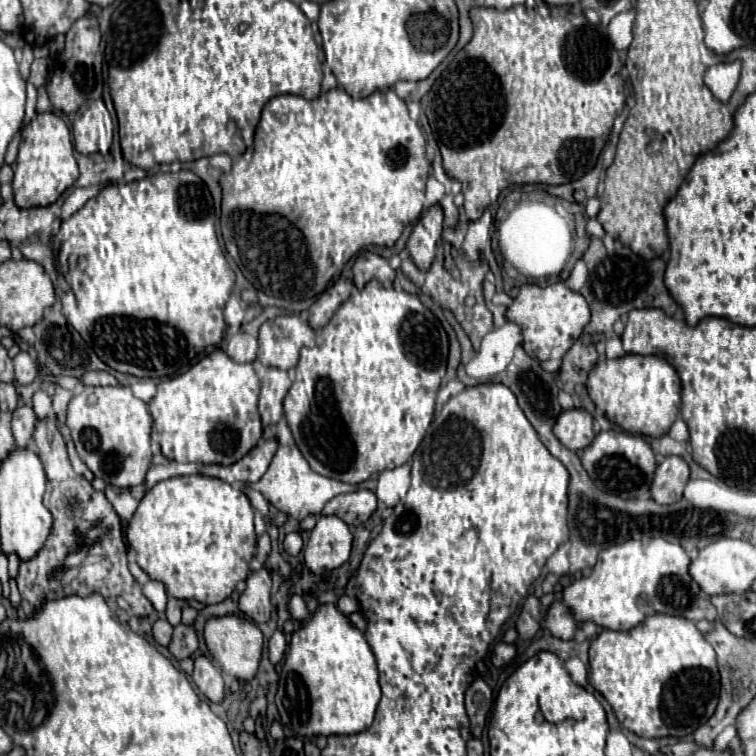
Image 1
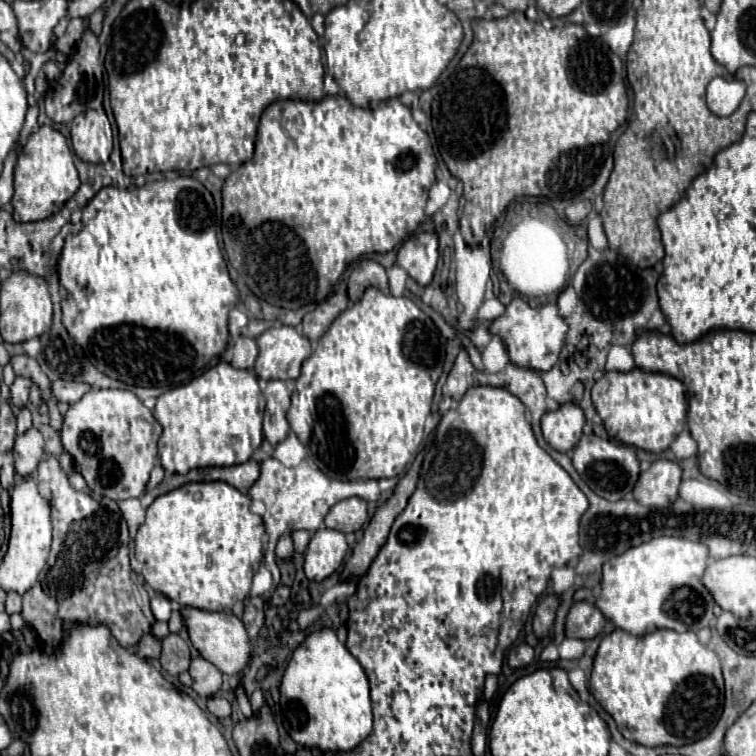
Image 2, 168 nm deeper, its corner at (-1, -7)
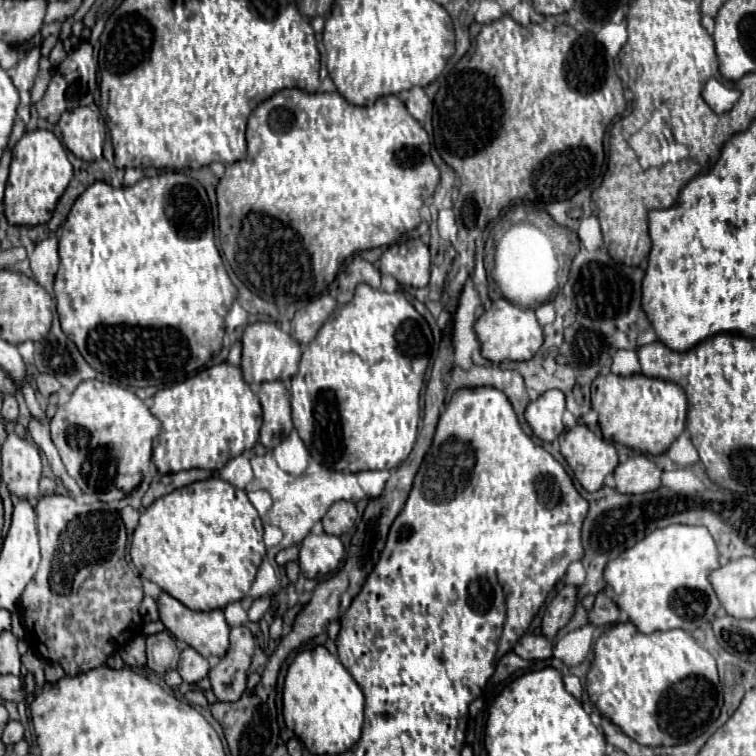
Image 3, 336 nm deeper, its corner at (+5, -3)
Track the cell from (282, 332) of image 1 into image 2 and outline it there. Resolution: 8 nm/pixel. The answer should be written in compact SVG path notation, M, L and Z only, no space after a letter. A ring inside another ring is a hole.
M289 325L269 327L257 337L259 355L255 373L259 379L297 379L301 363L311 355L311 343Z

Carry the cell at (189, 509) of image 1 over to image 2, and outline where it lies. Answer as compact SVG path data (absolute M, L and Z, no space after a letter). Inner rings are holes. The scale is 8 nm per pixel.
M225 481L187 483L151 503L147 519L135 535L135 557L141 563L141 575L145 581L171 601L201 611L223 611L249 595L251 579L263 559L263 535L263 519L251 511L249 495L237 491Z

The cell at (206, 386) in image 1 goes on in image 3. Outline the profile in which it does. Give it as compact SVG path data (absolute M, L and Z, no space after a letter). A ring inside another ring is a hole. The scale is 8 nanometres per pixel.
M225 361L199 371L183 383L157 391L151 413L161 421L161 435L153 446L153 461L161 473L177 473L195 467L219 471L231 457L253 448L259 439L259 397L243 379L241 369Z

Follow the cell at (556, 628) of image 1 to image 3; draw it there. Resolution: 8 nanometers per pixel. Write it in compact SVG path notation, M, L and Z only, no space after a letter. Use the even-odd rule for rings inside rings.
M603 593L595 595L595 605L589 611L589 623L593 627L601 627L601 625L611 625L619 619L619 609L615 605L613 599L609 599Z

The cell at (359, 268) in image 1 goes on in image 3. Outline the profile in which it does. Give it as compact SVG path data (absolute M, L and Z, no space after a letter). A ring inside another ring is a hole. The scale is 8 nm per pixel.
M359 255L353 257L353 261L339 273L337 277L339 281L339 293L337 293L337 301L339 303L349 303L353 299L355 287L359 283L367 283L375 289L381 287L381 273L379 269L375 269L373 263L361 259Z

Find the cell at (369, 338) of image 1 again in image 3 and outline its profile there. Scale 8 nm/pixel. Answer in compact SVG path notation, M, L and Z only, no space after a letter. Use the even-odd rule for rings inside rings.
M361 283L351 303L337 305L319 335L307 345L289 391L294 428L319 465L357 473L365 469L393 469L405 461L413 449L421 417L419 395L431 355L429 341L431 329L427 321L405 299L403 292L385 293Z

